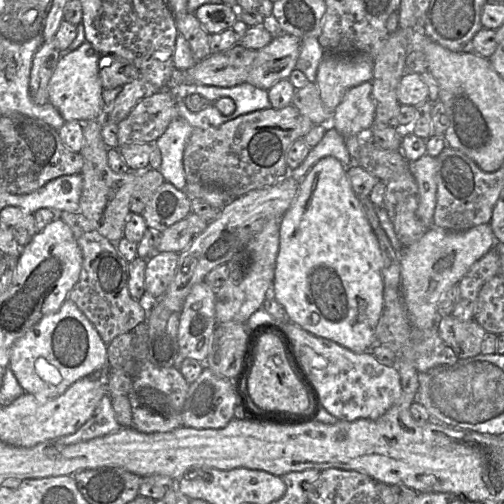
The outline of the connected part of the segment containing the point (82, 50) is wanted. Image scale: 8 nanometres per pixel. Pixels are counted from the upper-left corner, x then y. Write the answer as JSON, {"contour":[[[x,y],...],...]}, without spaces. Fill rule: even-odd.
{"contour":[[[84,42],[76,50],[60,57],[49,82],[48,99],[66,122],[84,123],[92,119],[104,119],[106,105],[99,77],[99,57],[100,53],[89,42]]]}

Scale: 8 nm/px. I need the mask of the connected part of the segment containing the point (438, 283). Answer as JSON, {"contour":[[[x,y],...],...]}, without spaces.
{"contour":[[[490,223],[463,232],[448,231],[433,225],[419,241],[399,253],[402,294],[414,328],[426,330],[436,326],[438,304],[443,295],[457,285],[471,267],[495,247],[496,242]]]}

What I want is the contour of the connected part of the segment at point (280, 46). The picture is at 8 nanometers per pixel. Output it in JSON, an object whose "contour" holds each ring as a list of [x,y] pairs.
{"contour":[[[281,34],[257,50],[246,83],[269,90],[278,81],[288,79],[295,69],[301,43],[296,36]]]}

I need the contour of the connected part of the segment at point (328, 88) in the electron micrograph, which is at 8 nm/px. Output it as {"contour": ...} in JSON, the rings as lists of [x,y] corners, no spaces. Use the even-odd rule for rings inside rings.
{"contour":[[[325,53],[316,73],[316,85],[325,108],[334,113],[345,93],[373,78],[374,60],[364,53]]]}

